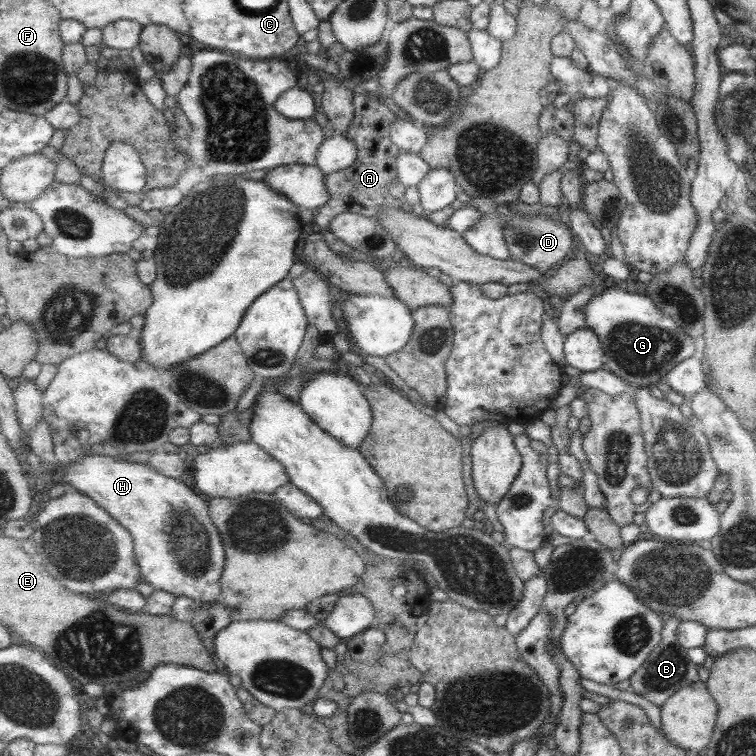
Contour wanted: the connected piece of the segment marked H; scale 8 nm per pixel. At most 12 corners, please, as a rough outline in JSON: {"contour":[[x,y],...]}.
{"contour":[[149,463],[60,466],[134,536],[144,580],[221,598],[210,502]]}

